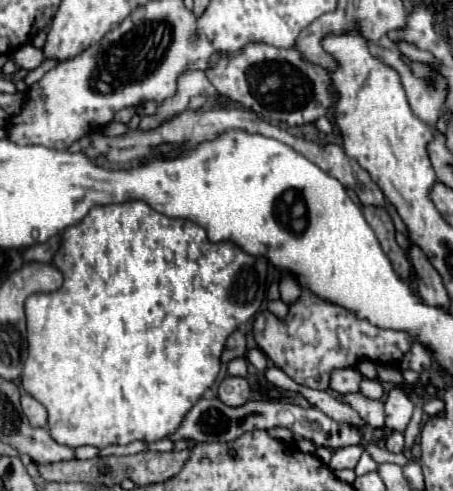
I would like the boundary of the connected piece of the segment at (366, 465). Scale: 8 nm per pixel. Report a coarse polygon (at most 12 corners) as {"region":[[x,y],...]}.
{"region":[[364,453],[356,465],[356,475],[366,475],[376,471],[378,463],[368,455]]}

